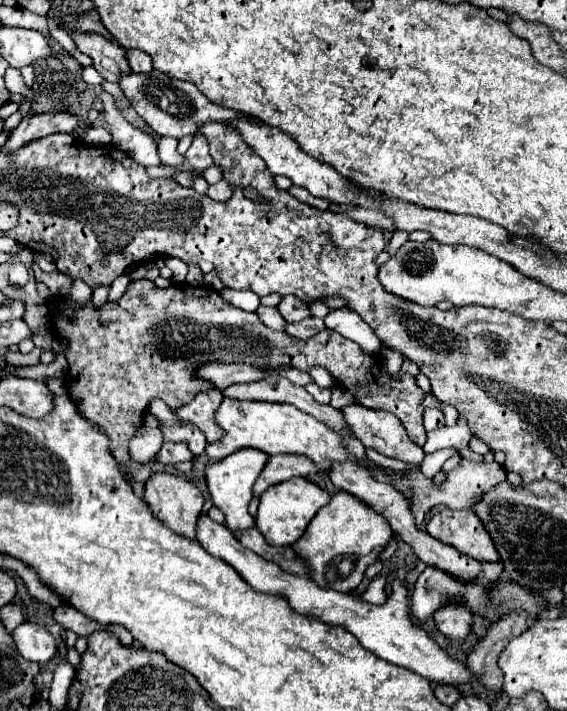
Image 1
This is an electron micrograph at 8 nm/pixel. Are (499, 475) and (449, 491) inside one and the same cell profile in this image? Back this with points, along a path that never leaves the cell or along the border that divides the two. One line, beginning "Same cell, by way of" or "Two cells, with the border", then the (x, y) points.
Same cell, by way of (465, 483)

